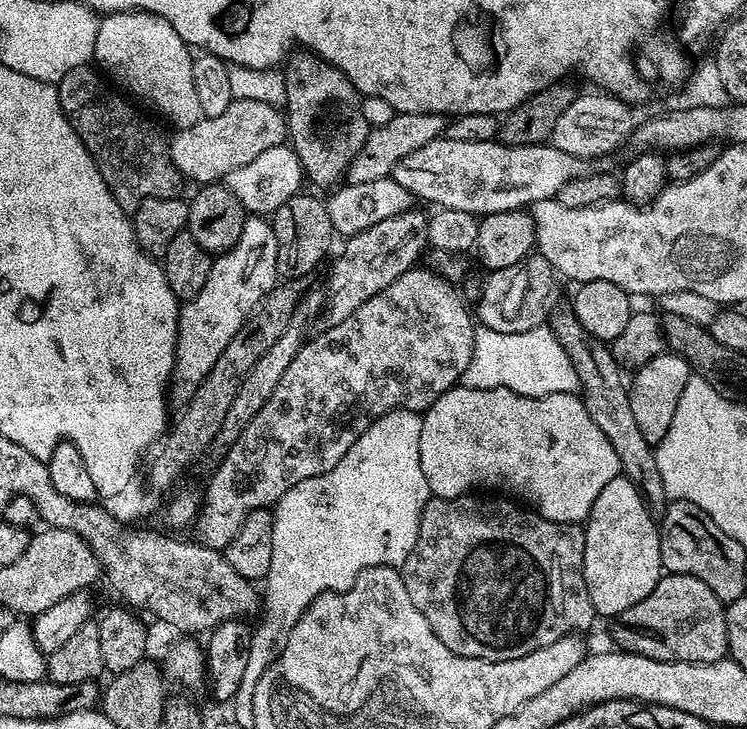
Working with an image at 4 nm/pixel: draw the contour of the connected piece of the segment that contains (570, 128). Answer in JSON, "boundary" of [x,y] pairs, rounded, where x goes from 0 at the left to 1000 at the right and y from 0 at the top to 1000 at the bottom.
{"boundary":[[[772,130],[771,137],[763,140],[763,145],[758,145],[758,151],[752,151],[752,162],[747,162],[747,167],[742,167],[742,178],[736,193],[747,206],[758,206],[758,211],[768,211],[780,219],[795,219],[818,215],[818,209],[827,207],[835,196],[839,199],[845,193],[849,180],[847,150],[837,143],[829,132],[798,130],[803,132]]]}

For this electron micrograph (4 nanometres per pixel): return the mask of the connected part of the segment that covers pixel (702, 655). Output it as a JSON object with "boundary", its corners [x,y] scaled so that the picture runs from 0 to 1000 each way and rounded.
{"boundary":[[[918,787],[885,789],[881,804],[859,820],[859,826],[849,826],[843,837],[833,837],[833,842],[823,846],[819,861],[819,878],[826,890],[847,894],[865,903],[876,903],[886,908],[924,908],[925,911],[944,911],[967,905],[975,900],[975,871],[972,870],[972,830],[945,804],[945,798],[934,798],[934,793],[924,793]]]}

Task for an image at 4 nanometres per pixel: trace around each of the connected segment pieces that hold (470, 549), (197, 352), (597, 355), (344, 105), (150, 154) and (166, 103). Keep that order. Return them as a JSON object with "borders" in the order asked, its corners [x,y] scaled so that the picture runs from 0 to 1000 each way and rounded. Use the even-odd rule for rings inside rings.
{"borders":[[[[636,679],[592,683],[578,680],[562,706],[560,743],[554,743],[554,754],[538,775],[538,789],[544,815],[549,815],[549,826],[576,853],[576,864],[586,870],[586,875],[608,897],[624,903],[645,903],[647,905],[681,905],[699,903],[715,892],[726,892],[726,886],[736,886],[736,881],[747,881],[747,875],[762,870],[786,868],[786,861],[801,850],[795,831],[790,826],[790,815],[784,809],[782,791],[782,726],[774,719],[748,719],[740,713],[726,711],[715,701],[680,683],[653,683],[659,686],[636,686]]],[[[337,294],[324,310],[319,332],[308,343],[285,355],[284,369],[258,412],[245,413],[241,436],[236,440],[236,495],[230,503],[228,543],[232,550],[250,551],[260,535],[270,529],[276,513],[292,497],[297,480],[308,475],[308,464],[348,421],[359,402],[371,394],[372,326],[367,326],[363,306],[352,295]]],[[[764,421],[752,422],[738,435],[736,449],[739,457],[744,460],[744,468],[750,471],[752,480],[758,480],[774,513],[784,562],[790,573],[795,573],[801,590],[806,590],[806,595],[817,601],[817,612],[822,612],[822,623],[827,623],[831,649],[843,661],[849,661],[849,667],[857,674],[857,682],[874,704],[888,704],[892,682],[886,667],[886,650],[881,650],[878,621],[874,610],[867,609],[865,601],[859,601],[854,579],[849,579],[849,562],[843,562],[838,521],[830,517],[833,514],[830,499],[819,490],[818,476],[813,471],[787,461],[784,453],[779,453],[779,444],[766,429]]],[[[411,69],[398,70],[384,84],[379,100],[388,200],[407,229],[414,254],[418,251],[438,261],[448,259],[465,243],[469,222],[474,222],[487,203],[495,180],[493,169],[485,162],[477,121],[448,88],[439,88]]],[[[116,89],[102,92],[76,111],[79,145],[116,209],[126,217],[158,283],[177,294],[190,276],[201,270],[236,269],[244,243],[226,215],[224,185],[220,187],[209,171],[187,159],[162,128],[158,130],[139,117],[122,93]]],[[[199,16],[143,18],[131,36],[123,74],[127,86],[134,86],[167,121],[161,119],[167,128],[178,126],[185,136],[210,148],[232,170],[232,177],[253,176],[270,163],[270,145],[265,140],[265,128],[260,125],[258,67],[248,55],[238,52],[238,44],[216,22]]]]}

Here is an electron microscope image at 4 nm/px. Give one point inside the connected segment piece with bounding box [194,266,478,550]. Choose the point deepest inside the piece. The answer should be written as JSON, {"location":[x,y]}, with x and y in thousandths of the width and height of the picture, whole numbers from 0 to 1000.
{"location":[552,469]}

